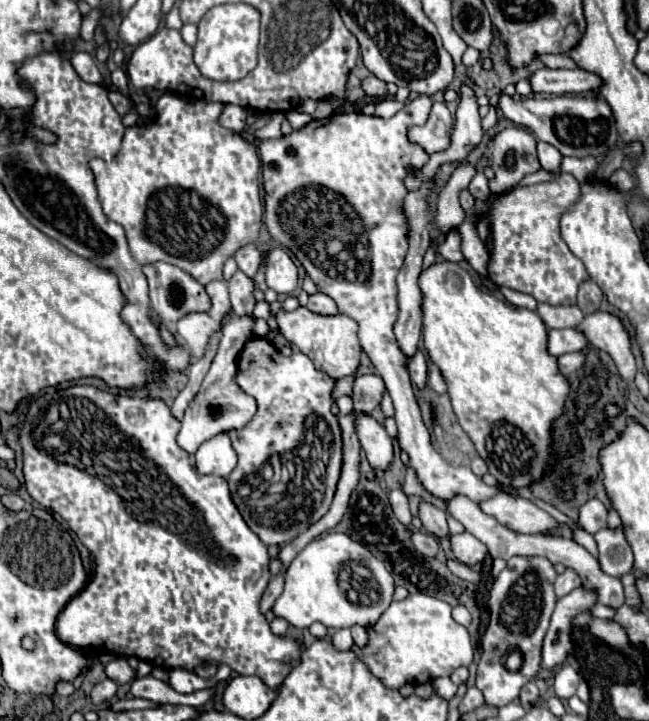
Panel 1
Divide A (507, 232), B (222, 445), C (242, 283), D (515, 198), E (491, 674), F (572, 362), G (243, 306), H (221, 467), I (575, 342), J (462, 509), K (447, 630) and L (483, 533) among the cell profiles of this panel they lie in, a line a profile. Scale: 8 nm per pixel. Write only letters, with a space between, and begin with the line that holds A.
A D
B H
C G
E
F
I
J L
K

